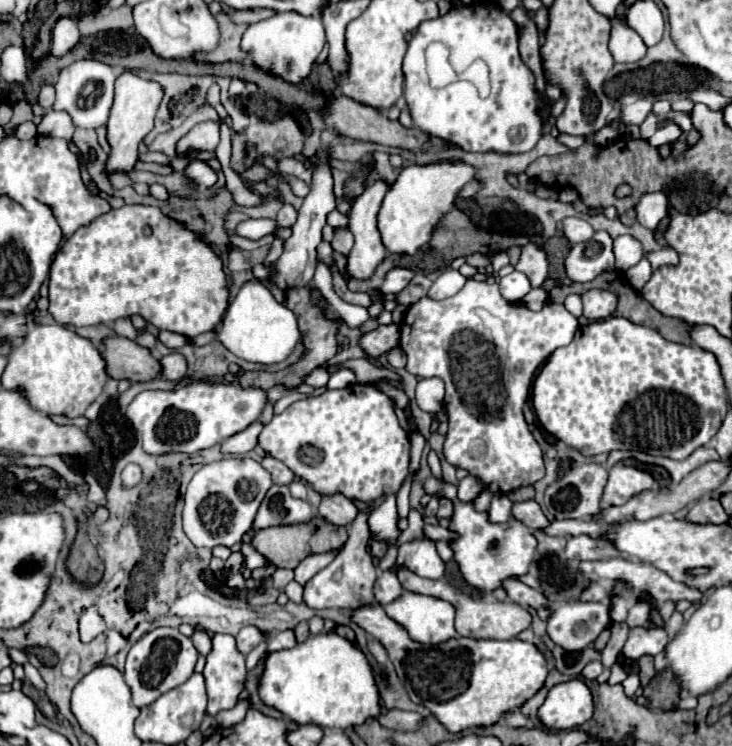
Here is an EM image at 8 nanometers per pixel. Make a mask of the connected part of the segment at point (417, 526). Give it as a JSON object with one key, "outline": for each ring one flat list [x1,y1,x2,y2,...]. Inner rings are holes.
{"outline":[[409,510,409,516,407,516,407,522,409,522,409,528,405,532,401,532,401,536,397,538,397,542,389,548,389,554,395,556,397,554,397,548,413,538,423,538,423,520,421,520,421,514,417,510]]}

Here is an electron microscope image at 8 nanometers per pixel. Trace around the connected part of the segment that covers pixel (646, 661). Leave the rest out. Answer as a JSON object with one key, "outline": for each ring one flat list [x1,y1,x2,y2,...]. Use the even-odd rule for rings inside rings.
{"outline":[[641,656,637,660,637,666,639,666,639,680,641,680,641,686,649,684,649,680,655,676,655,670,653,670,653,656]]}

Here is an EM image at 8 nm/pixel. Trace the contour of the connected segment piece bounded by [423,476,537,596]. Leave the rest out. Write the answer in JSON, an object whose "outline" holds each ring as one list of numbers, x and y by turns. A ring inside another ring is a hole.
{"outline":[[433,476,427,478,427,482,423,484,423,490,433,498,447,498,449,502,453,502,449,530,455,532,457,538,449,540,449,548,453,550,453,558,459,566,463,580,471,588,487,596,495,592,497,588,503,588,503,580,517,578,529,572,529,566,531,566,531,560,537,548,537,538,523,522,519,522,513,516,503,524,489,522,487,512,477,512,473,502,461,502,457,498,457,486,447,484,445,480,437,480]]}

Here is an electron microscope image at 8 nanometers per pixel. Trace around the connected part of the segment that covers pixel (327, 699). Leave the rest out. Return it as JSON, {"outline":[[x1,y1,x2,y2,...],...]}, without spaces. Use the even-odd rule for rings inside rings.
{"outline":[[321,632,295,648,265,654,257,696,295,724,347,730,379,716,379,692,367,658,335,632]]}

